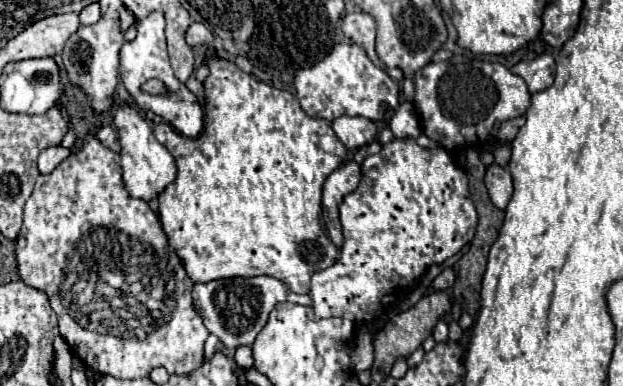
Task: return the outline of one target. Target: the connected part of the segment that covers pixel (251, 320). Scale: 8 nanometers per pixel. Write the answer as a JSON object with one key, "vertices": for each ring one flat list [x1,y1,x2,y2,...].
{"vertices":[[254,276,254,278,228,278,212,280,208,284,194,284,192,290,194,308,202,316,210,334,216,334,226,348,252,346,258,332,264,328,268,314,278,302,292,300,302,306,310,306,310,296,294,294,288,286,272,276]]}

